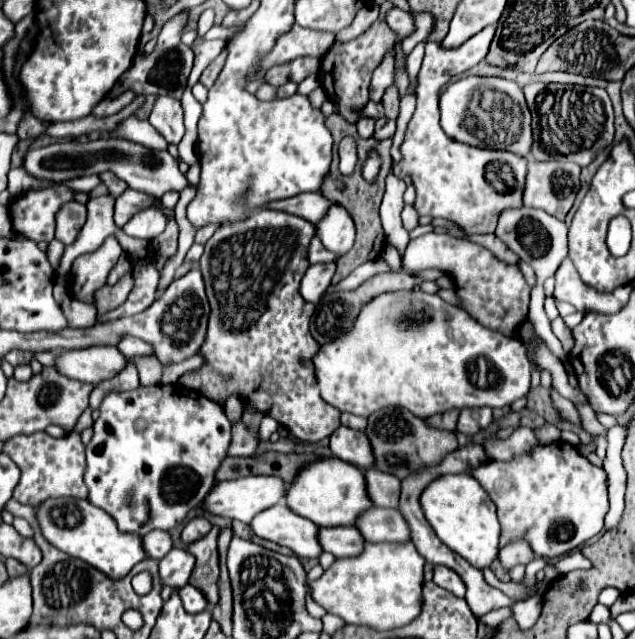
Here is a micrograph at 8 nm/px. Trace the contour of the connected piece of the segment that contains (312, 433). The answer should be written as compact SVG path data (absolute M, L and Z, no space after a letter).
M260 210L242 222L226 222L216 228L214 236L206 242L204 254L200 258L206 296L212 308L206 342L200 350L200 354L206 358L206 364L200 370L192 370L180 378L186 388L198 390L212 400L226 400L236 392L262 414L276 418L292 436L304 442L324 440L340 426L340 410L322 400L318 382L314 378L312 358L320 350L320 344L308 330L310 318L314 314L314 304L306 302L298 292L300 280L310 266L308 246L312 238L312 222L274 210Z

